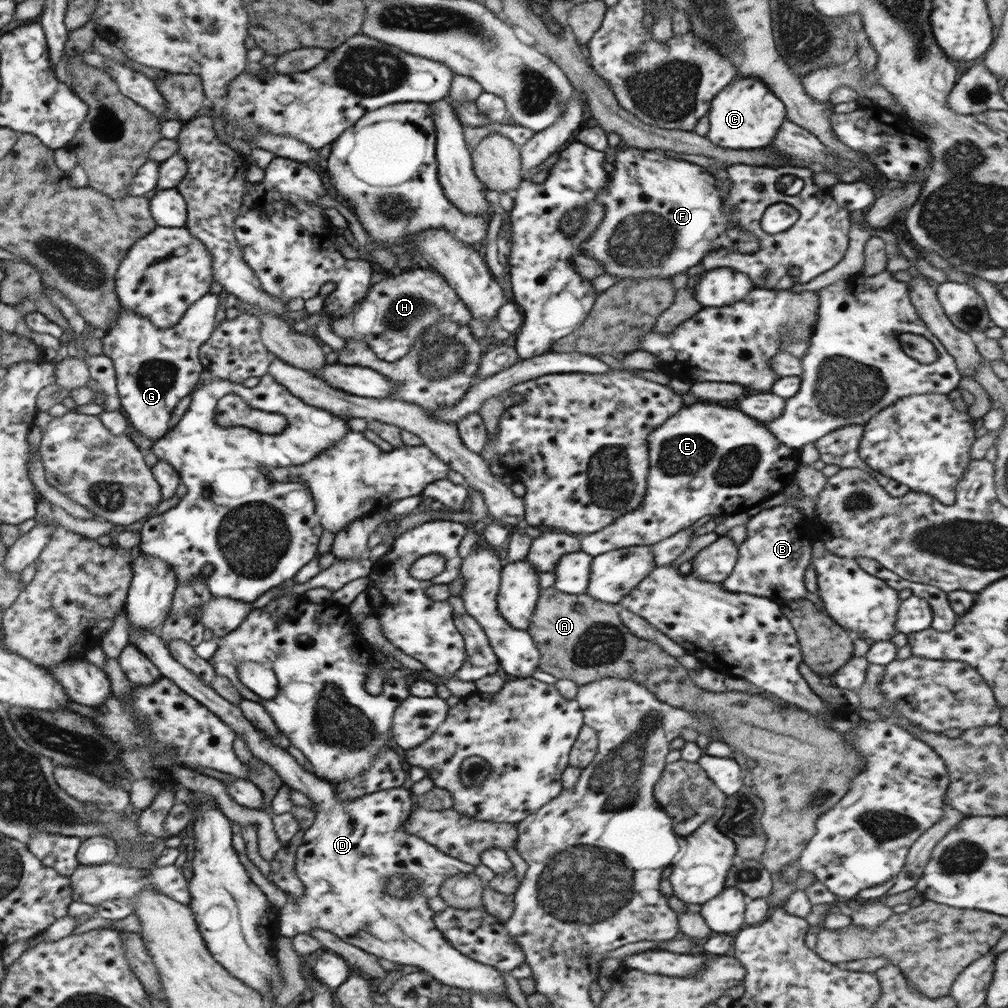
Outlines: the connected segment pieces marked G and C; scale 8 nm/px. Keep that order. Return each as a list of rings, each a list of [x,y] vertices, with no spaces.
[[[206,294],[186,310],[178,324],[165,329],[159,329],[148,318],[138,316],[138,314],[121,307],[118,318],[112,321],[105,332],[101,334],[102,352],[113,360],[121,410],[130,420],[131,428],[135,428],[142,436],[157,441],[171,429],[169,420],[176,405],[193,392],[198,379],[200,379],[200,374],[204,372],[199,348],[204,341],[209,340],[218,325],[216,313],[222,302],[223,296]]]
[[[736,76],[712,99],[707,116],[709,131],[705,137],[712,144],[725,149],[752,150],[764,149],[775,140],[780,127],[787,120],[787,110],[761,80]]]

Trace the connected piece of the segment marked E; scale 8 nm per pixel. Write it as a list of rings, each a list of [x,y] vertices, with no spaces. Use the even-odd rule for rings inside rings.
[[[688,398],[687,403],[664,424],[655,428],[648,437],[650,470],[647,491],[640,506],[616,519],[614,523],[594,534],[581,536],[581,551],[595,557],[609,550],[629,546],[656,544],[677,532],[686,530],[704,516],[722,517],[752,512],[764,505],[774,494],[792,483],[799,466],[799,449],[780,442],[769,428],[737,406],[722,408],[698,404]]]

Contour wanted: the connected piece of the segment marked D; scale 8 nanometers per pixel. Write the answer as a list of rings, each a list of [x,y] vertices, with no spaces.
[[[132,628],[130,642],[140,652],[143,652],[154,663],[154,666],[158,667],[164,677],[175,682],[176,686],[179,686],[186,694],[192,695],[192,698],[206,706],[222,722],[232,728],[232,731],[248,745],[252,755],[273,767],[284,784],[294,791],[298,790],[306,794],[310,800],[313,800],[314,810],[317,813],[316,819],[314,824],[305,831],[300,847],[295,849],[295,871],[297,877],[303,882],[304,894],[299,899],[288,898],[286,905],[280,909],[277,927],[279,935],[292,938],[297,934],[310,933],[315,928],[321,928],[374,956],[386,958],[398,965],[417,966],[420,971],[430,974],[442,984],[460,988],[468,993],[484,994],[484,996],[488,996],[488,994],[507,996],[507,988],[499,970],[464,956],[448,942],[447,938],[444,938],[434,924],[435,911],[430,908],[428,899],[439,894],[440,885],[446,880],[446,877],[460,873],[472,873],[475,867],[447,856],[417,836],[401,831],[403,822],[412,812],[412,794],[407,785],[380,790],[356,799],[339,800],[332,784],[319,779],[312,772],[304,770],[286,749],[272,744],[272,740],[266,736],[266,733],[258,732],[254,724],[246,720],[239,710],[239,706],[234,706],[222,698],[212,687],[203,684],[194,673],[176,662],[170,654],[169,648],[158,633],[154,632],[154,629]]]

